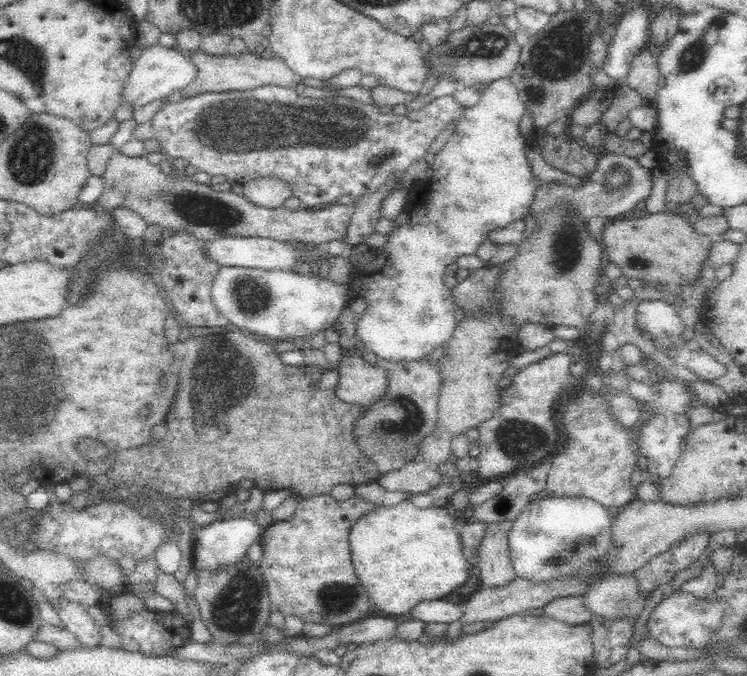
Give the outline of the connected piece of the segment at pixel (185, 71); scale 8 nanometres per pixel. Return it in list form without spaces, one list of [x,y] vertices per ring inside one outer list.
[[[158,43],[145,48],[134,62],[128,84],[122,90],[121,104],[129,104],[138,110],[139,106],[164,99],[174,90],[180,91],[184,86],[188,86],[198,74],[198,67],[190,61],[190,53],[173,47],[163,47]]]

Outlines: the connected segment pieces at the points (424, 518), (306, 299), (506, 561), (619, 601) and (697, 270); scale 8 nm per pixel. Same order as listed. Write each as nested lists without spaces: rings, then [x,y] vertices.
[[[408,502],[396,507],[378,506],[376,511],[356,520],[349,535],[352,564],[362,588],[368,593],[369,604],[374,604],[376,612],[408,616],[418,602],[443,599],[468,580],[470,561],[462,554],[463,546],[460,534],[454,529],[454,521],[445,504],[435,505],[431,509],[419,509]]]
[[[220,267],[210,287],[215,310],[225,316],[231,329],[260,334],[274,340],[298,340],[330,328],[351,296],[346,281],[298,274],[286,268]]]
[[[512,521],[486,523],[486,530],[477,548],[476,556],[482,586],[486,588],[504,588],[506,582],[517,577],[516,571],[512,569],[509,555],[508,532],[510,528],[512,528]]]
[[[633,572],[628,574],[604,574],[594,580],[585,594],[586,609],[592,616],[600,615],[606,619],[638,618],[644,608],[643,598]]]
[[[664,209],[643,217],[615,219],[604,226],[602,240],[607,260],[620,266],[628,279],[660,282],[678,289],[686,284],[698,284],[702,270],[710,267],[707,261],[715,238],[698,233],[692,223]]]

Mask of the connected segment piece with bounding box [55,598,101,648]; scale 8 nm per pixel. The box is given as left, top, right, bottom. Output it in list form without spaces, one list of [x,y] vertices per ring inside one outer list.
[[[62,598],[55,605],[62,626],[76,635],[83,646],[92,648],[101,645],[99,626],[88,614],[87,608],[66,598]]]

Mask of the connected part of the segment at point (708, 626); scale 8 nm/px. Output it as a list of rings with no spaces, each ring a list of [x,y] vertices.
[[[682,590],[668,594],[656,605],[647,621],[648,636],[669,648],[700,648],[709,646],[712,636],[719,628],[723,604],[712,594],[708,598],[696,598]]]

